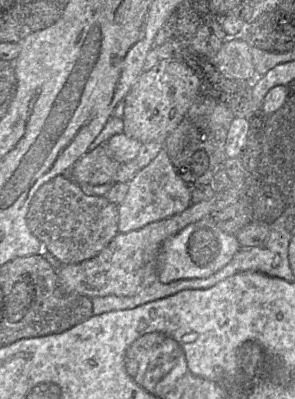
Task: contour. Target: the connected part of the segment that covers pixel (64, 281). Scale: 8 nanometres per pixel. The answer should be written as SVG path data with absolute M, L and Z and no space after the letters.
M215 197L191 204L182 213L150 223L141 229L118 233L95 257L76 264L64 264L58 271L59 284L65 293L91 297L134 296L158 281L159 253L164 242L188 225L216 213Z

